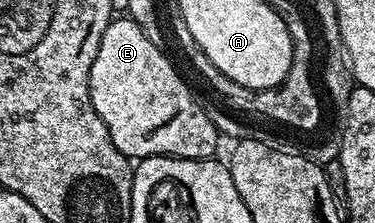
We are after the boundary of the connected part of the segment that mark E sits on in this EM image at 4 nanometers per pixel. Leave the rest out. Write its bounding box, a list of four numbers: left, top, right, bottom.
[90,16,220,160]

